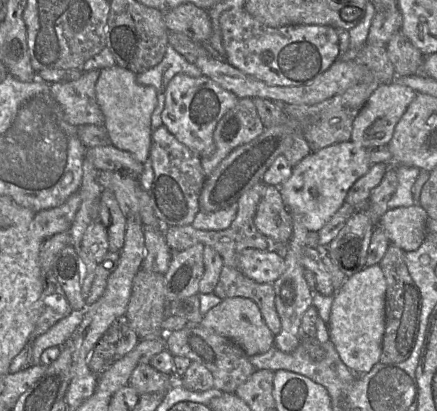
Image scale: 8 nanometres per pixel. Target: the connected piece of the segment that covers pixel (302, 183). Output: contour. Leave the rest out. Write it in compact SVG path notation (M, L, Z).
M347 141L310 152L292 168L290 177L279 186L285 207L292 219L299 220L308 231L318 232L342 207L354 183L370 169L366 148Z

